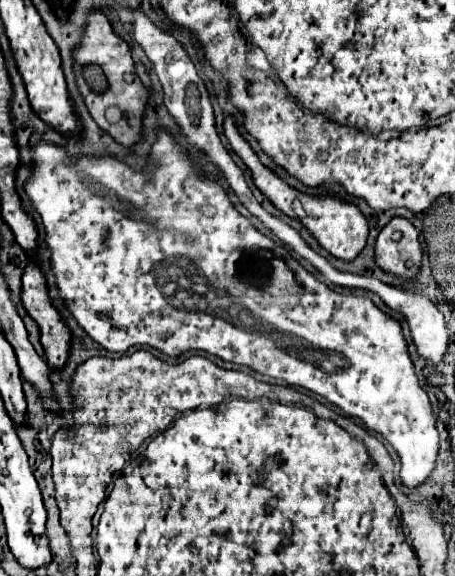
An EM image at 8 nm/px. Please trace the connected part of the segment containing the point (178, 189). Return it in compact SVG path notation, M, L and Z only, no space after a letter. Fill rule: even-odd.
M159 131L159 137L153 143L153 153L151 153L151 163L155 165L155 171L147 169L145 173L133 171L129 165L125 165L123 161L119 161L115 157L69 159L65 155L63 147L45 143L45 141L37 143L33 147L33 157L35 157L35 167L33 167L33 175L31 175L29 183L25 185L25 191L31 197L39 215L43 217L43 225L45 225L45 233L47 233L45 241L51 249L53 273L57 279L59 293L65 299L69 311L75 315L75 319L79 321L79 325L85 329L85 333L89 337L93 337L99 345L103 345L107 351L113 351L113 353L125 353L129 347L145 347L145 345L159 349L169 357L181 357L189 351L205 351L215 357L221 357L223 361L229 361L235 365L245 365L261 375L269 375L273 379L283 379L289 385L309 389L309 391L325 397L333 405L337 405L343 413L361 419L367 429L383 435L393 445L393 449L397 451L397 455L401 459L399 477L405 487L415 489L415 487L421 487L429 479L431 471L435 469L435 461L437 461L437 453L439 453L437 417L431 409L427 393L421 389L419 379L415 375L411 357L407 353L407 341L401 333L399 321L387 317L367 297L339 295L339 293L331 291L327 285L319 283L311 273L307 273L291 257L291 253L285 247L275 245L269 237L265 237L261 231L257 231L249 219L241 217L217 181L203 179L201 175L197 175L193 169L193 163L189 161L189 157L183 153L183 149L175 143L175 139L169 133Z

